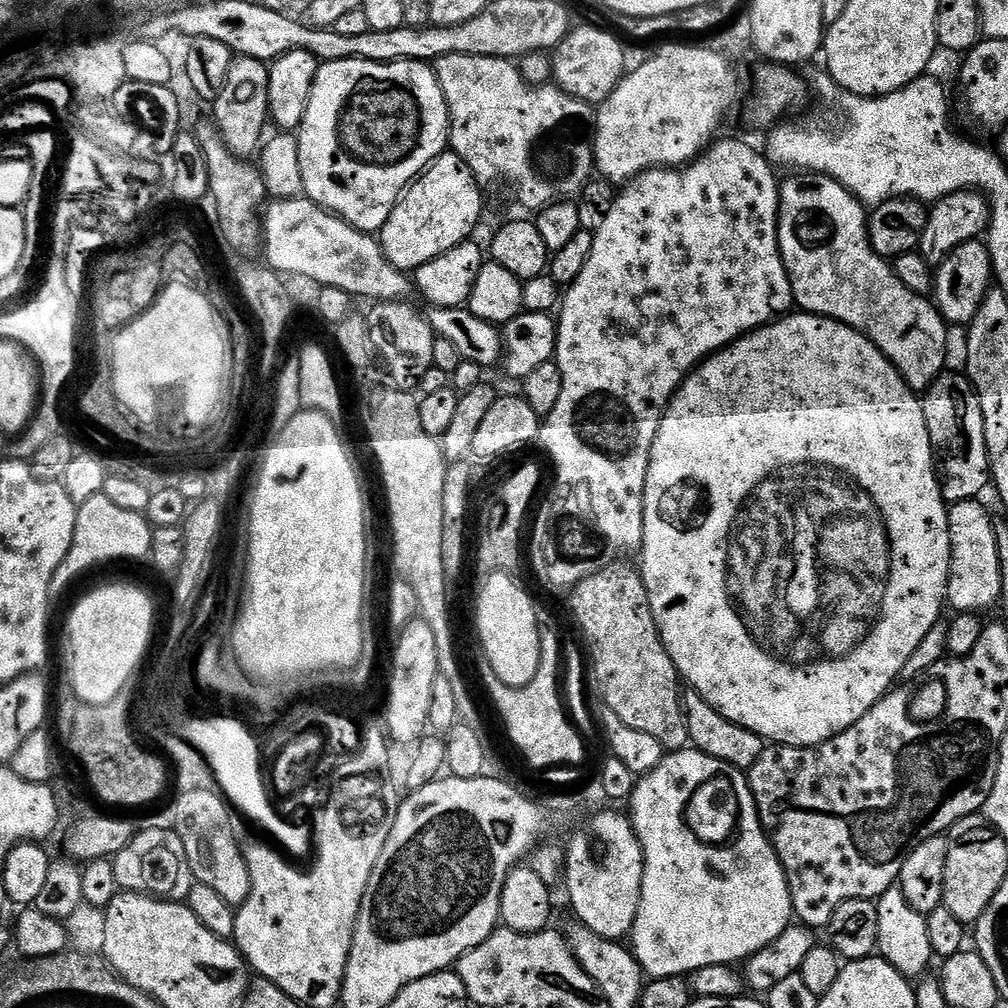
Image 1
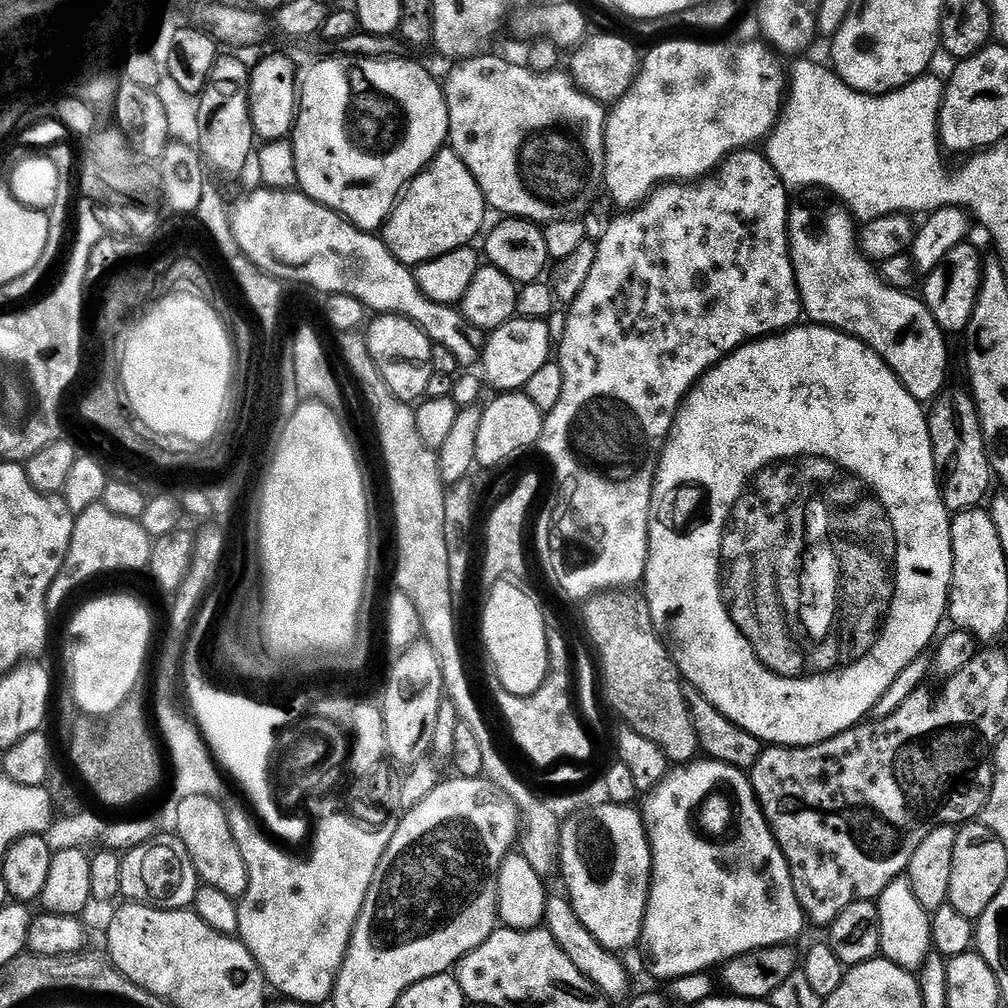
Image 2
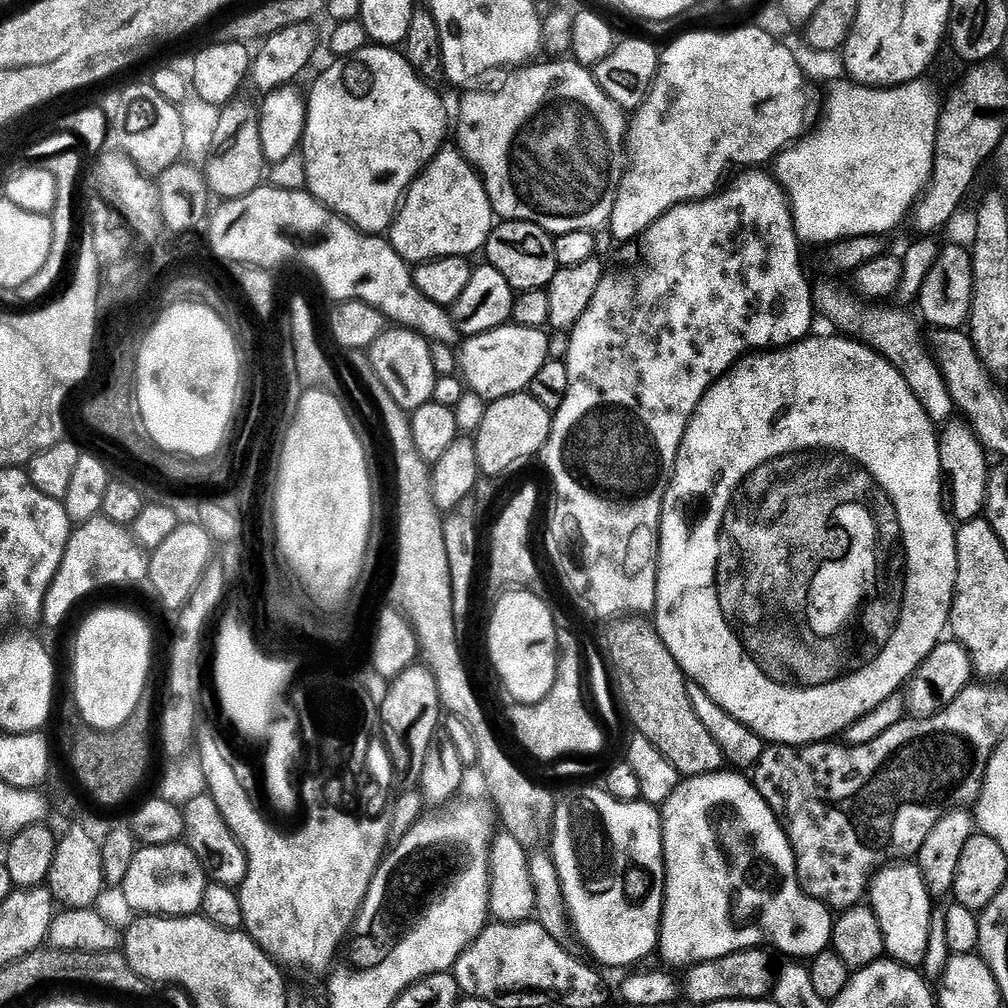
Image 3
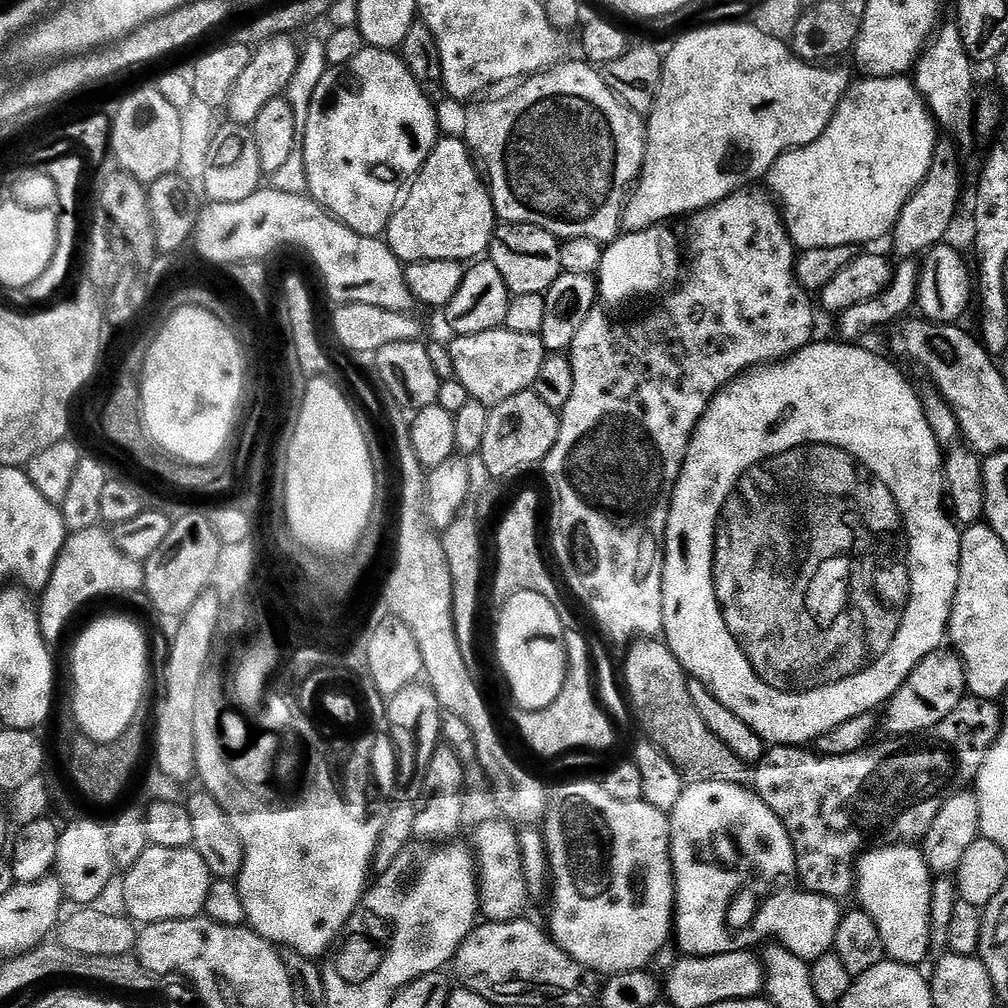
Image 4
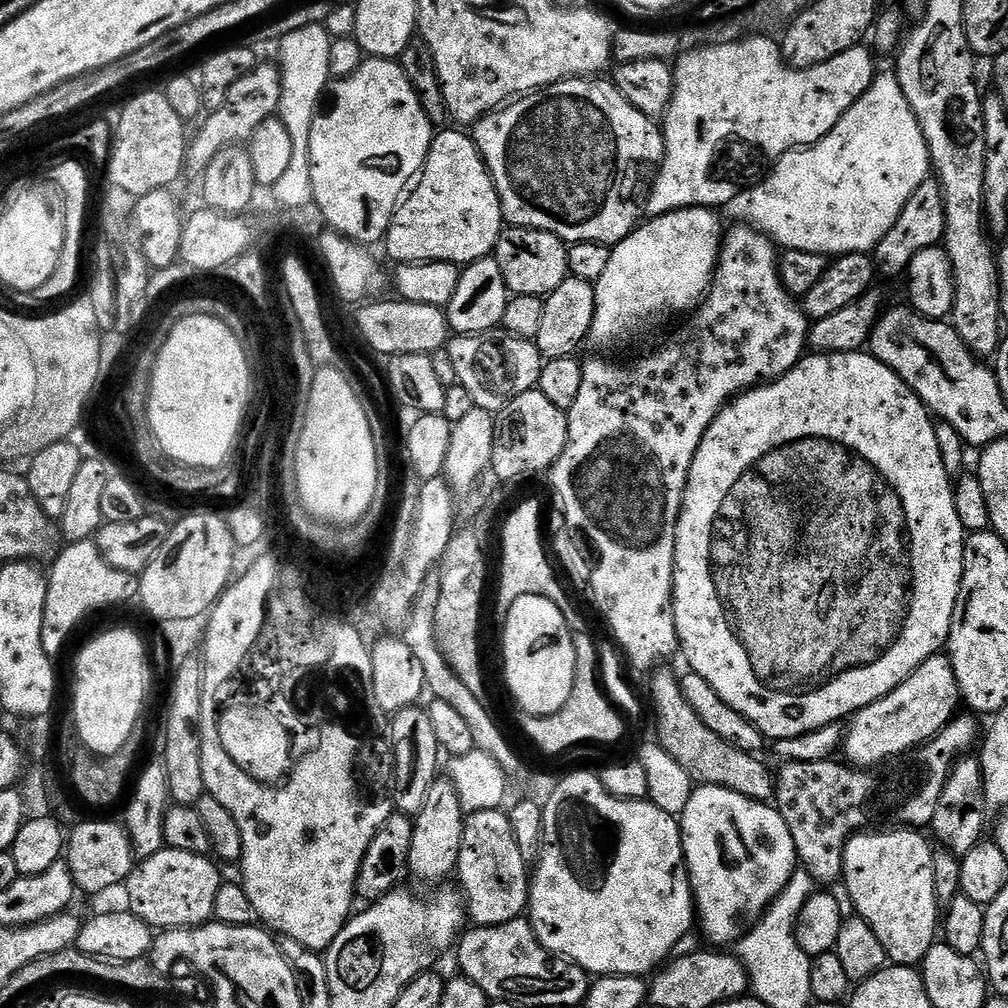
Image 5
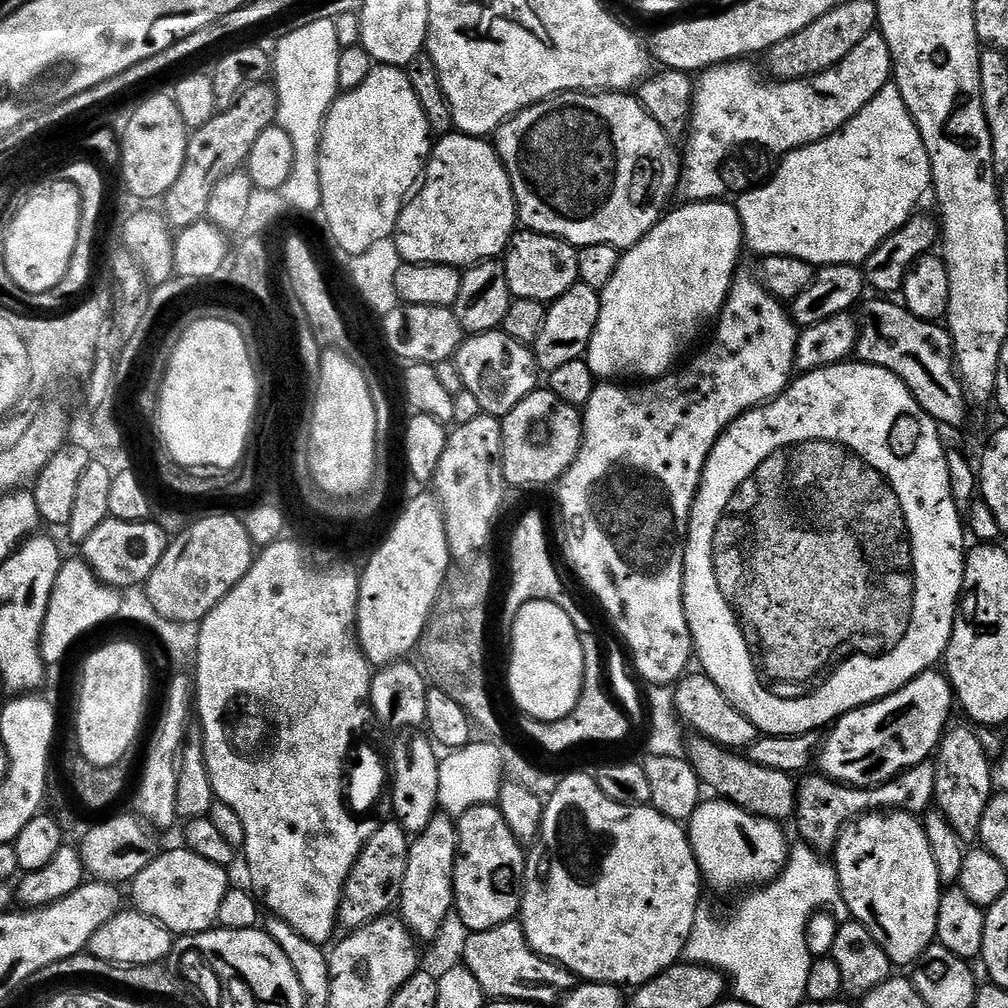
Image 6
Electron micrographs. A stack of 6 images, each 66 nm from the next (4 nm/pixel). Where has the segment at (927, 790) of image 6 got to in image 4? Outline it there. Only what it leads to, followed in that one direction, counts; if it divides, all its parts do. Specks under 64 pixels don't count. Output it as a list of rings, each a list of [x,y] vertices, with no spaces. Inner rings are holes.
[[[965,698],[950,715],[942,718],[942,722],[927,728],[925,732],[888,738],[885,739],[885,744],[873,743],[861,751],[845,756],[822,756],[804,746],[769,747],[754,768],[754,788],[760,796],[768,796],[768,772],[832,772],[832,776],[828,776],[824,784],[816,780],[816,784],[808,788],[808,792],[800,792],[800,796],[792,800],[792,812],[788,812],[788,825],[784,827],[792,838],[792,849],[796,855],[796,875],[803,891],[817,892],[819,896],[828,896],[837,902],[843,901],[843,896],[853,895],[856,886],[856,863],[869,846],[923,841],[930,826],[934,826],[934,818],[930,814],[932,810],[928,810],[926,804],[906,810],[906,786],[922,786],[922,770],[940,768],[940,764],[944,766],[946,762],[960,762],[972,766],[978,764],[978,770],[974,770],[974,774],[979,774],[982,762],[986,762],[988,747],[1000,737],[1000,706],[990,700]]]

